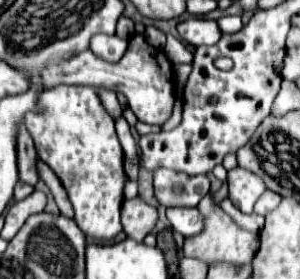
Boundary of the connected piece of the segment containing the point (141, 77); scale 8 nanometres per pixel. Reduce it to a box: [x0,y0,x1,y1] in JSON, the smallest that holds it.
[44,35,174,125]

